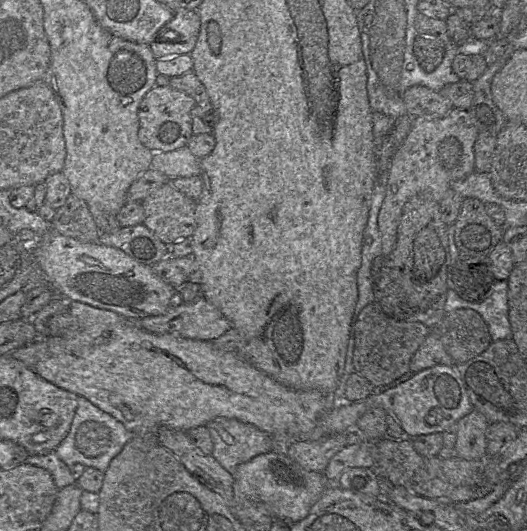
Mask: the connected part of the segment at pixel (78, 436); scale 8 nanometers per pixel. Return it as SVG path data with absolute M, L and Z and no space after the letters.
M86 421L75 434L76 448L86 457L97 457L110 446L110 430L97 422Z

